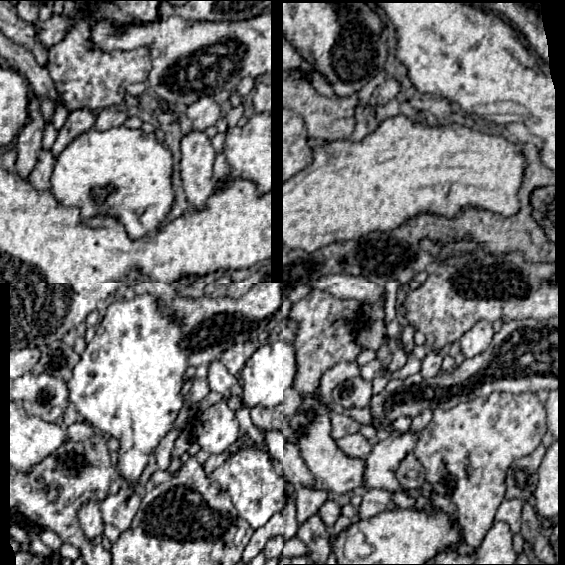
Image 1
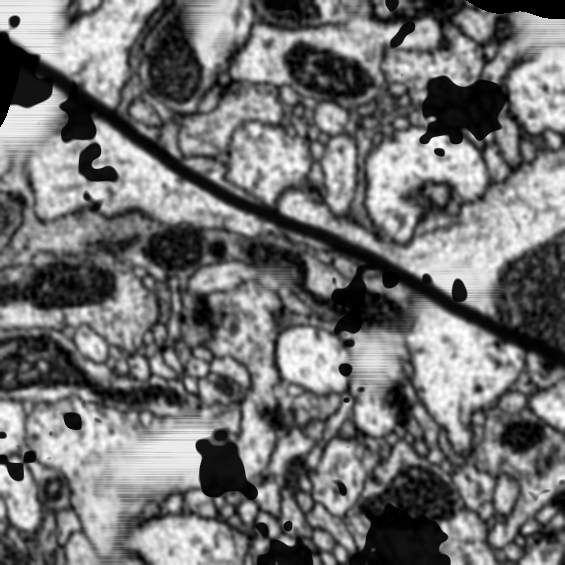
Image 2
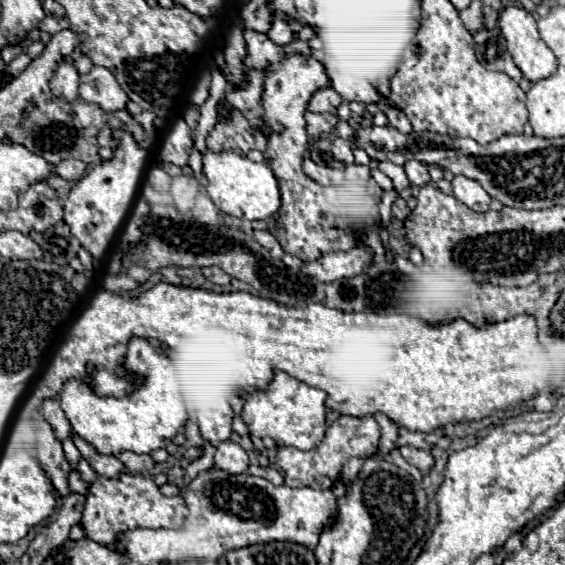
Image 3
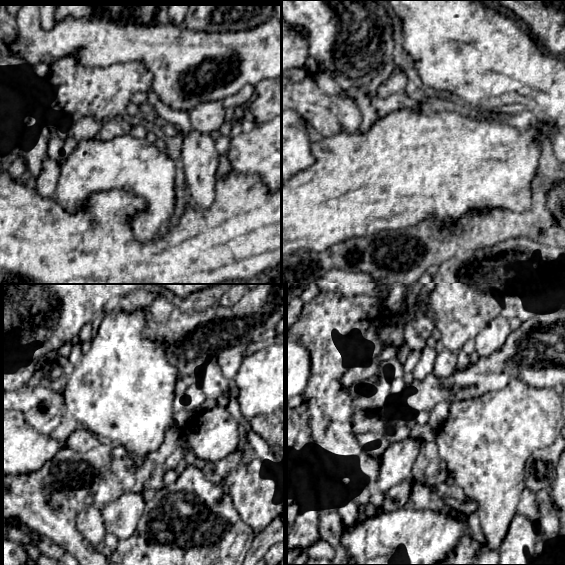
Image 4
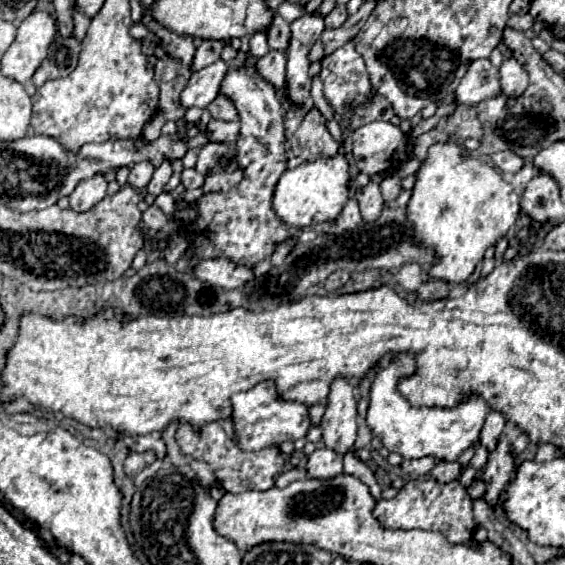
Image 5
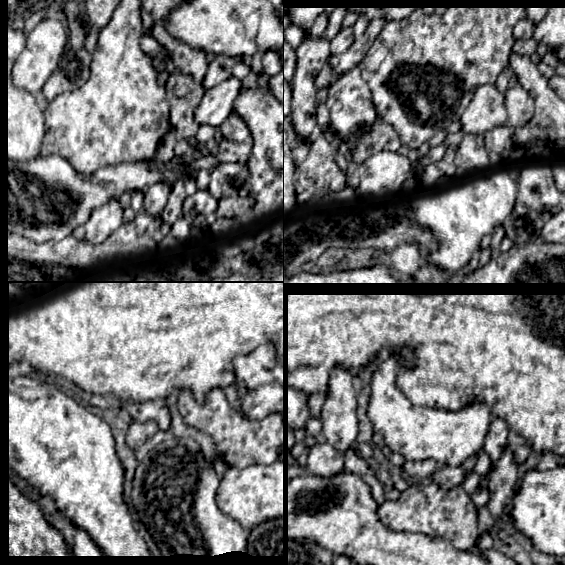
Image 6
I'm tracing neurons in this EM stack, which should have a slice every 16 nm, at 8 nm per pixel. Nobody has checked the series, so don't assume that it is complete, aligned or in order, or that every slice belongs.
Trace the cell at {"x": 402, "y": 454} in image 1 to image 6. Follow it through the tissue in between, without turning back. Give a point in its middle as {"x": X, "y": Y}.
{"x": 215, "y": 106}

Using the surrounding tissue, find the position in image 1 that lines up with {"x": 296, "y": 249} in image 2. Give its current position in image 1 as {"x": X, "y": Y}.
{"x": 266, "y": 267}

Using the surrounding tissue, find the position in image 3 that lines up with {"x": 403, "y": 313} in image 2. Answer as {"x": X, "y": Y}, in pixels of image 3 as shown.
{"x": 156, "y": 234}

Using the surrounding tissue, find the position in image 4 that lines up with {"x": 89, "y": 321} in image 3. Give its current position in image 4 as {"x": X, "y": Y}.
{"x": 102, "y": 266}

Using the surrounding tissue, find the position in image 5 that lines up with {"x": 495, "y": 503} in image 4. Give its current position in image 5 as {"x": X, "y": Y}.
{"x": 112, "y": 30}

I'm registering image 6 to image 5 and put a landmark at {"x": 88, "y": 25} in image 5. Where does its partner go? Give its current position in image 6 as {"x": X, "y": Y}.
{"x": 98, "y": 35}

